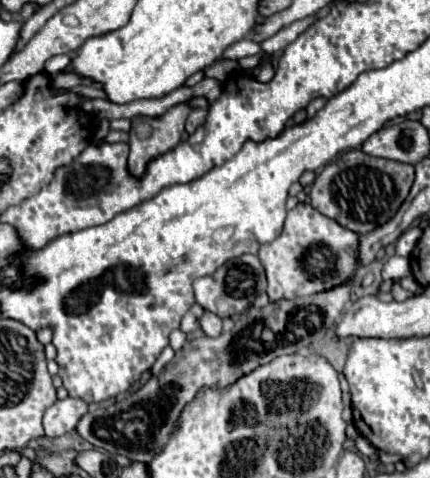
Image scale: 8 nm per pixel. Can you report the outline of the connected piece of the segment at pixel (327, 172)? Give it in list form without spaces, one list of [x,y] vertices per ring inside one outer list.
[[[352,149],[344,155],[338,155],[320,171],[310,191],[310,203],[322,215],[362,235],[374,231],[378,225],[384,225],[386,221],[390,221],[390,217],[394,217],[394,213],[398,213],[398,205],[402,205],[406,193],[410,193],[412,183],[412,165],[370,157],[360,149]]]

